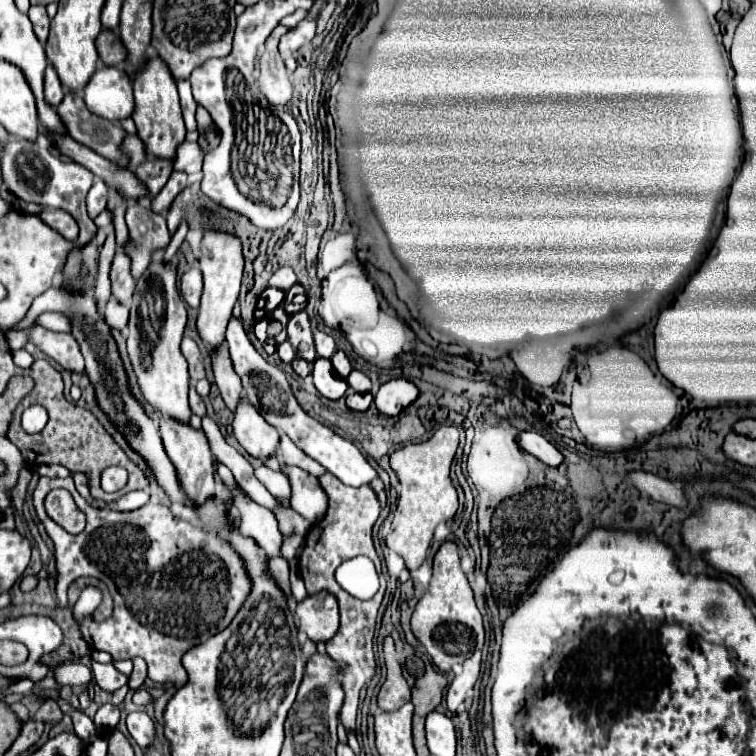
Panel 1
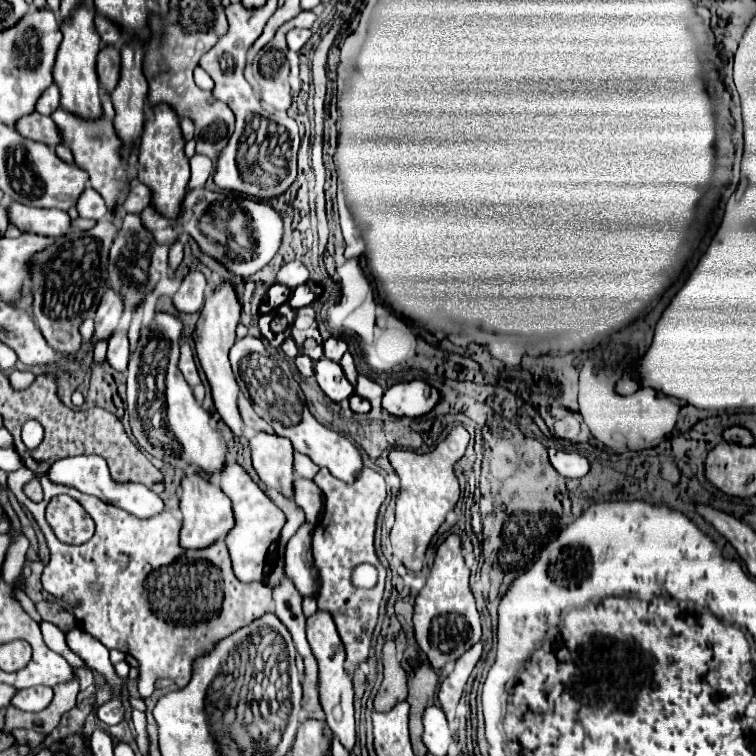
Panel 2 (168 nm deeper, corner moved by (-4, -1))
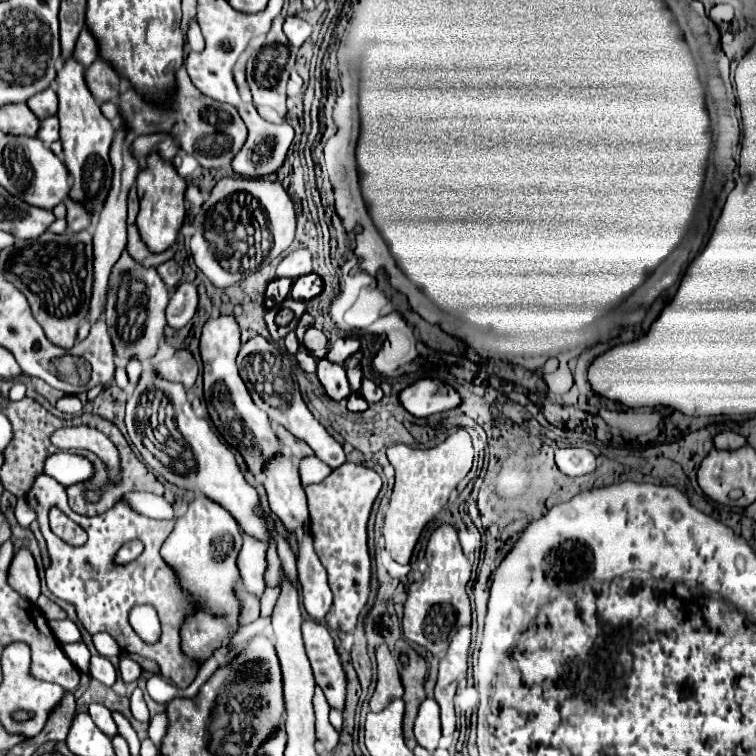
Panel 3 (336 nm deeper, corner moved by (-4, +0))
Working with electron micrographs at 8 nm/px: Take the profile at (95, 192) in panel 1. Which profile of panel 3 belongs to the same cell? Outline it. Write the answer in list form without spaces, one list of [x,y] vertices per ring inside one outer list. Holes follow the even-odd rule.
[[[70,197],[64,201],[64,205],[66,205],[66,209],[68,209],[68,215],[66,215],[68,227],[70,227],[72,231],[82,231],[82,229],[90,227],[90,223],[92,223],[92,213],[90,213],[84,205],[76,203],[76,201],[70,199]]]

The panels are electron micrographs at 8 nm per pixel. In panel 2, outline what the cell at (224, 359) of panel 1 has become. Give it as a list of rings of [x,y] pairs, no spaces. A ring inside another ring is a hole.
[[[240,396],[240,414],[242,414],[242,420],[244,420],[244,426],[252,432],[272,432],[272,426],[268,422],[264,422],[254,410],[252,410],[252,404],[248,404],[248,400],[244,396]]]

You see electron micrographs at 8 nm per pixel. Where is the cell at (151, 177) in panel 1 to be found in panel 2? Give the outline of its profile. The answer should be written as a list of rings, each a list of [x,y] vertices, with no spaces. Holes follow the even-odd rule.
[[[134,182],[128,196],[126,196],[126,200],[124,200],[124,204],[122,204],[122,208],[128,214],[140,214],[148,204],[150,204],[148,188],[144,184],[140,184],[140,182]]]

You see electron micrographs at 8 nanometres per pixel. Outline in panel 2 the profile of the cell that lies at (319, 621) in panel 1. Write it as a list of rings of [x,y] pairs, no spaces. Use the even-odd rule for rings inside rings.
[[[316,612],[306,620],[306,638],[312,648],[312,654],[318,662],[318,692],[320,692],[320,704],[326,712],[326,720],[330,730],[340,738],[340,742],[352,750],[354,740],[356,740],[356,726],[354,726],[354,688],[352,688],[352,676],[344,668],[344,644],[336,632],[336,626],[332,624],[332,618],[328,612]]]

